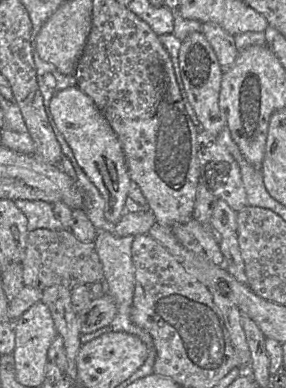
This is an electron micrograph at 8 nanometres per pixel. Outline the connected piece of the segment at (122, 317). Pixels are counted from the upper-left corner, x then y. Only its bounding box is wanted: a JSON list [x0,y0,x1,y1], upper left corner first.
[81,231,154,355]

